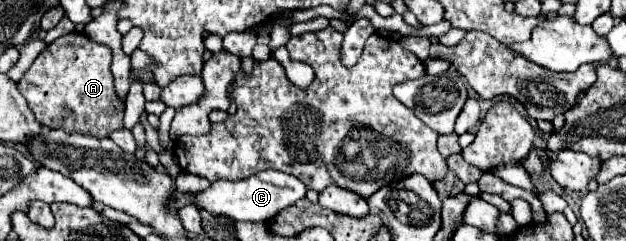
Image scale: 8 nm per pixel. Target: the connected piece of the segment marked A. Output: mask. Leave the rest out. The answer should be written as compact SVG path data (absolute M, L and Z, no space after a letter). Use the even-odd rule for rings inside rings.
M74 31L58 37L42 49L42 53L20 79L18 91L28 101L28 107L40 125L48 129L64 129L68 133L108 137L108 133L122 129L124 111L124 103L116 97L114 91L110 61L110 47Z

